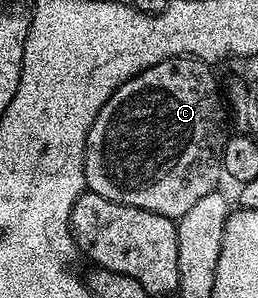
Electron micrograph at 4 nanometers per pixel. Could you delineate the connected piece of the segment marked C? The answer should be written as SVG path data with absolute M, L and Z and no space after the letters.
M174 56L171 60L160 62L151 68L145 68L140 74L126 80L104 102L104 106L96 114L92 126L86 135L86 186L89 191L103 196L105 200L111 200L117 204L136 206L140 210L148 210L152 214L166 216L169 220L177 221L179 216L188 214L193 204L200 202L204 194L215 191L219 187L218 179L223 179L222 151L228 139L226 122L228 126L228 108L224 103L223 89L218 89L218 80L209 63L204 60L195 60L193 56Z

